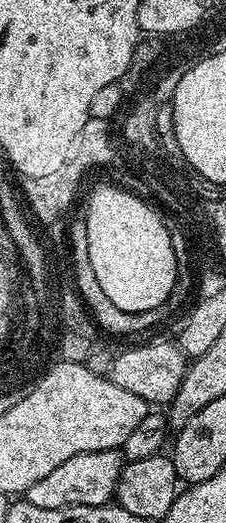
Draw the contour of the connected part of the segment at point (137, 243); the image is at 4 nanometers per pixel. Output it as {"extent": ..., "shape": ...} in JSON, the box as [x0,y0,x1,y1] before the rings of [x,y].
{"extent":[87,191,180,313],"shape":[[[99,191],[94,195],[92,225],[87,229],[88,257],[92,261],[92,273],[96,273],[96,281],[100,281],[104,297],[108,297],[108,301],[112,301],[116,309],[124,309],[128,313],[151,311],[173,293],[175,285],[180,281],[177,258],[168,245],[166,231],[160,230],[160,225],[149,213],[139,211],[113,191]]]}

